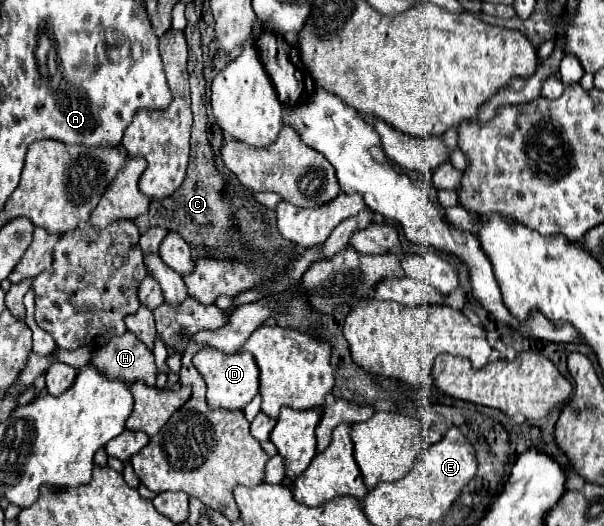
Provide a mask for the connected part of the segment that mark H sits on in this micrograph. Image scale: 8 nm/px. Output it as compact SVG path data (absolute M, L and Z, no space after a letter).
M130 332L122 336L114 336L108 344L94 350L94 358L90 358L100 372L114 380L130 382L146 382L154 384L158 368L154 364L152 352Z

